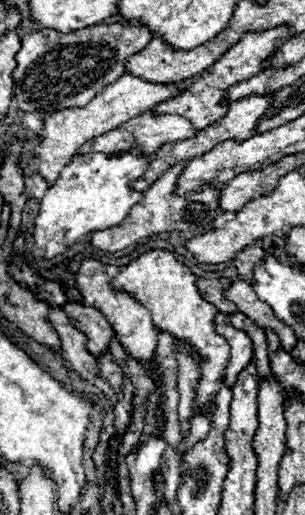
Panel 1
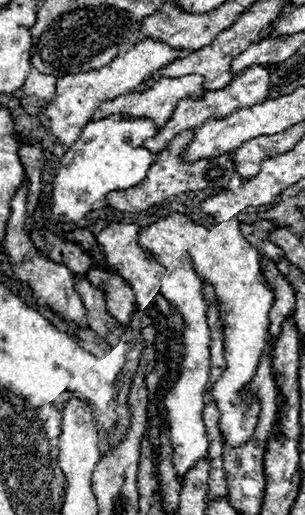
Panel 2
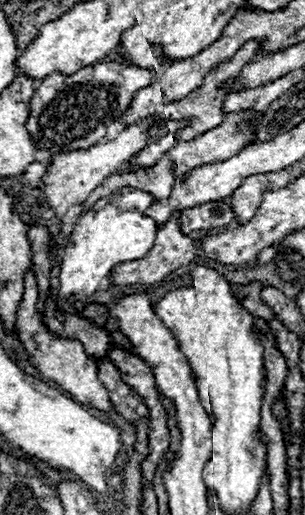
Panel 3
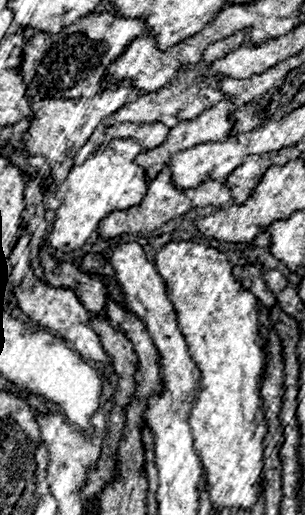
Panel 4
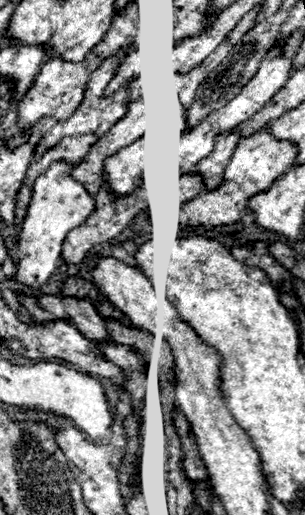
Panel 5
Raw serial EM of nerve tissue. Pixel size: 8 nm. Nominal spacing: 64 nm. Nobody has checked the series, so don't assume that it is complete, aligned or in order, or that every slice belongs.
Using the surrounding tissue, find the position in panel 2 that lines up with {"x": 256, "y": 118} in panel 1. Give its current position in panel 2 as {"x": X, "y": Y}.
{"x": 279, "y": 77}

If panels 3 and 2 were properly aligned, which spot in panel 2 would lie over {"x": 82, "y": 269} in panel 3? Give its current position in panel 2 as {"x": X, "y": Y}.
{"x": 71, "y": 197}

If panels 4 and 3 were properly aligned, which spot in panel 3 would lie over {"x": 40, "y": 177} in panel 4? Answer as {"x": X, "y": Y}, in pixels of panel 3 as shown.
{"x": 43, "y": 234}

